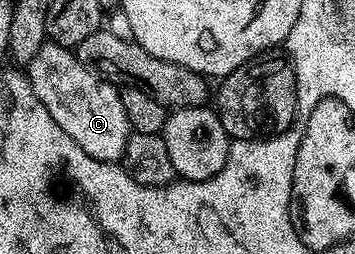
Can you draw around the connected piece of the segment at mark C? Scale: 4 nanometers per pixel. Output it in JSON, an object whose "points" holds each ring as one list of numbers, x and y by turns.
{"points":[[50,42,43,44,41,50,31,59,27,65,27,77,30,85,33,86,33,94,41,98,41,106,49,110,53,122,81,146,93,158,108,162,119,162,123,159,123,151,127,145,128,138,133,135,129,118,125,118,125,106,121,106,119,97,120,89,110,80,104,80,98,72,92,72,76,58,74,51,60,44]]}

